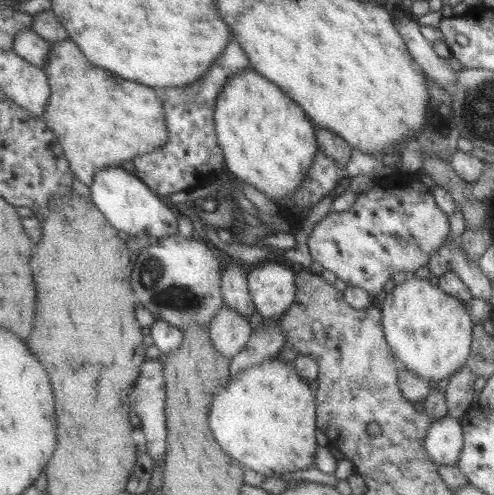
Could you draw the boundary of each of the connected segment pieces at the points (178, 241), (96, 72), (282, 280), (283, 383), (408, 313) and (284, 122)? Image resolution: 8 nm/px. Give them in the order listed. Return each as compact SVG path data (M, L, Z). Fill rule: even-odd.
M178 233L159 238L148 248L133 254L130 286L136 301L147 308L157 320L165 321L181 330L209 326L209 321L223 306L220 277L222 257L210 245L197 242L192 238L179 236Z
M71 39L50 43L49 57L41 69L50 90L42 119L57 137L79 182L89 186L97 170L120 167L122 162L149 154L167 141L158 91L93 66Z
M261 262L246 271L253 309L261 318L285 313L296 291L293 270L275 262Z
M277 356L259 363L258 366L251 366L248 370L241 370L234 378L229 378L228 376L228 381L223 386L217 387L217 393L213 393L211 402L209 402L208 426L216 443L231 458L239 462L243 468L249 468L266 477L275 476L279 478L283 476L283 473L313 467L315 464L315 449L317 449L317 443L315 443L315 430L317 430L315 420L316 408L314 395L309 389L308 383L294 372L293 361L284 362L283 360L278 360Z
M408 274L404 282L395 285L387 293L383 304L379 306L383 336L391 349L397 364L418 378L430 382L432 386L442 379L449 379L466 363L470 353L472 341L473 321L469 319L468 309L458 300L448 296L438 285L429 283L429 280L416 278Z
M243 69L225 81L215 101L213 124L224 158L223 172L230 178L255 187L273 202L282 202L283 197L293 193L301 181L305 181L305 173L318 150L313 123L297 103L253 69Z

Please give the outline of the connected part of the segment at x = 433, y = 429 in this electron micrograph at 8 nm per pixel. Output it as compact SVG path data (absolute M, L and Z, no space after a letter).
M444 416L428 426L424 449L436 465L453 466L459 458L462 442L463 433L459 420Z

